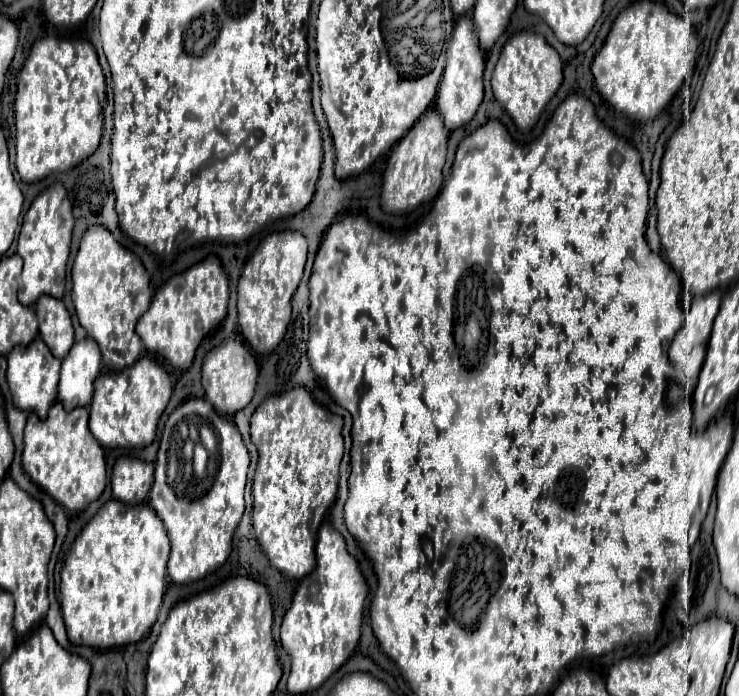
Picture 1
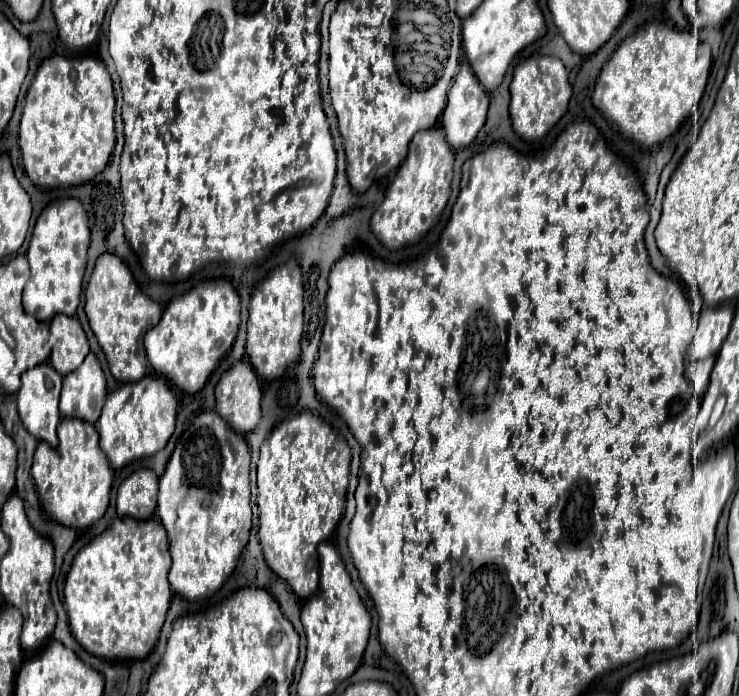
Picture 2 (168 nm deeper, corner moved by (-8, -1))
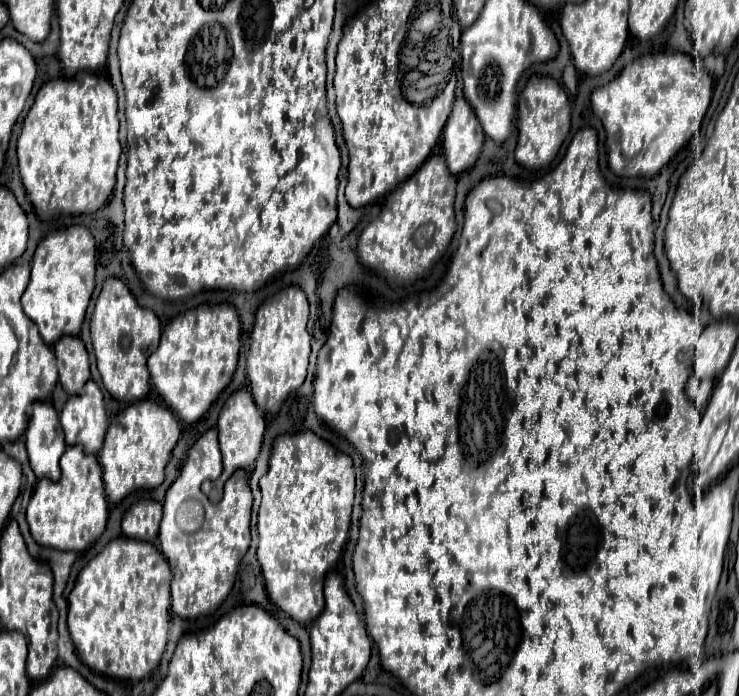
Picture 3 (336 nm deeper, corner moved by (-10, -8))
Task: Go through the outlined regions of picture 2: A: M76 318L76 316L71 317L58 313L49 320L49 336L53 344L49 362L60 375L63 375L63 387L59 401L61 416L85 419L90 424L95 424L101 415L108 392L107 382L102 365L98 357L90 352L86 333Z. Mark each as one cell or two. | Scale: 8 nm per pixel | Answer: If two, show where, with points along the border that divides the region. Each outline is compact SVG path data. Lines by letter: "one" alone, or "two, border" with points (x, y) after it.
A: two, border (89, 351), (75, 369), (63, 376)

